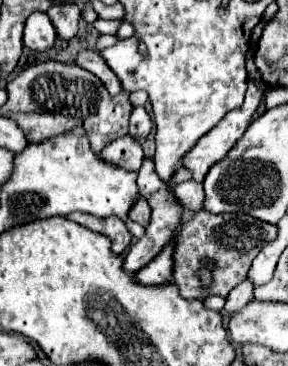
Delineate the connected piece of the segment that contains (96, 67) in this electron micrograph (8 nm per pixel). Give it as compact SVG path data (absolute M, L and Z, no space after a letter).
M85 50L85 52L81 52L81 54L75 58L75 64L79 64L79 66L87 68L89 72L93 72L93 74L105 84L105 88L109 90L109 94L117 96L119 92L123 92L123 86L121 86L119 78L117 78L115 72L107 66L105 58L101 58L99 52Z

